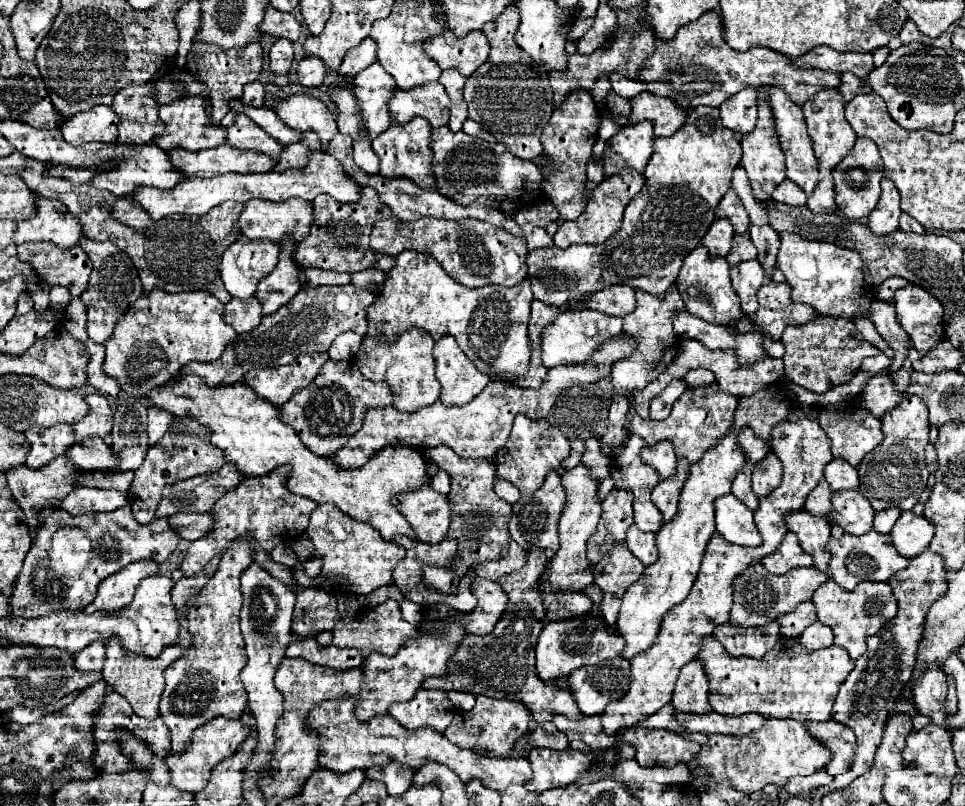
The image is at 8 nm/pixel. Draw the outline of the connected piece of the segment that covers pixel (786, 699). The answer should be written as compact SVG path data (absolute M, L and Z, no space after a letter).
M779 637L777 645L765 653L761 659L749 659L749 657L729 657L725 653L723 645L717 639L707 639L697 655L701 659L707 679L709 679L709 703L717 713L723 715L741 715L741 713L761 713L765 717L791 717L791 719L801 719L801 721L827 721L831 717L833 701L837 697L837 689L841 681L851 673L855 659L845 653L845 649L831 645L827 649L817 649L817 651L807 651L801 645L799 637Z

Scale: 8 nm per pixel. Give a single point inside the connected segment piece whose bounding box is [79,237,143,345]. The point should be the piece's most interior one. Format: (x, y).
(114, 285)

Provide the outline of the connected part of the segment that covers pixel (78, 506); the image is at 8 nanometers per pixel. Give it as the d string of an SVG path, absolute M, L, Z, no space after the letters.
M77 487L71 491L63 501L61 509L69 511L71 515L81 515L81 513L101 513L101 511L113 511L119 509L121 505L127 505L127 493L115 491L115 489L85 489Z

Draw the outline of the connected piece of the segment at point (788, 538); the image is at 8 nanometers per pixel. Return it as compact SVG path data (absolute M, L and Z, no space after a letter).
M787 533L779 545L779 549L767 557L761 559L761 563L765 565L765 569L769 573L787 573L793 567L811 567L813 565L813 557L809 557L799 541L795 533Z

